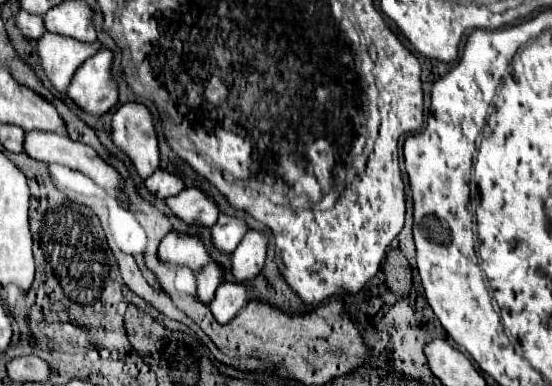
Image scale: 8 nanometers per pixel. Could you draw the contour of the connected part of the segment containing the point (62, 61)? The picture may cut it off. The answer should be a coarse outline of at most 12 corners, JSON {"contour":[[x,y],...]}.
{"contour":[[44,33],[38,55],[54,89],[66,93],[78,65],[100,49]]}

